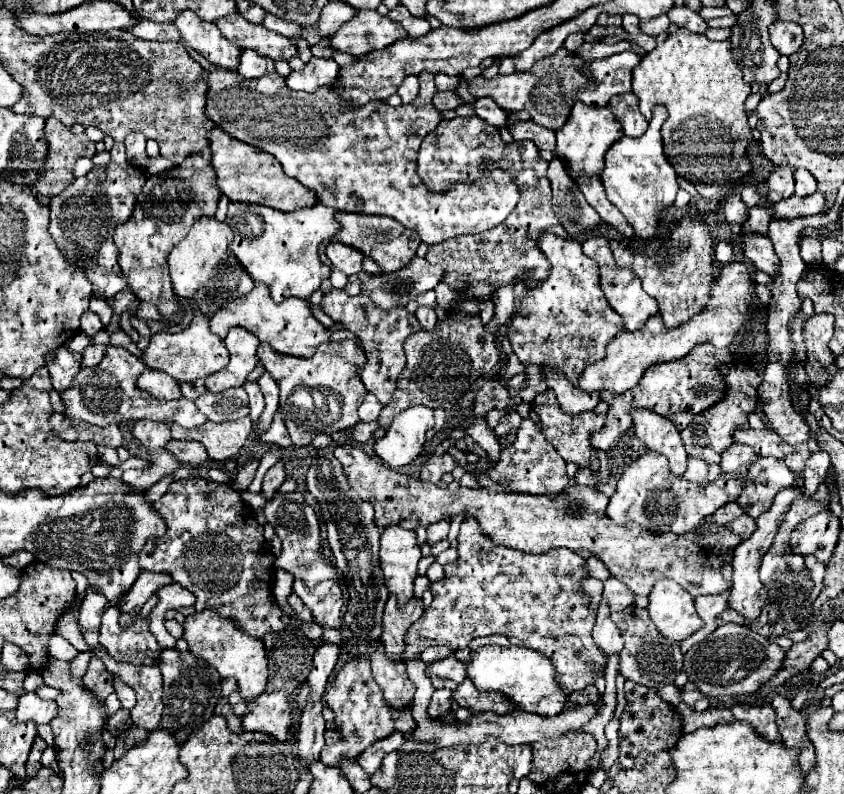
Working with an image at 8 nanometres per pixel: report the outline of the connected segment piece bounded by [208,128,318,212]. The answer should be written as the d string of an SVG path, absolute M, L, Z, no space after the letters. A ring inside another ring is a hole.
M212 128L208 132L208 140L212 148L212 166L218 176L218 188L224 196L230 198L230 202L262 204L282 212L314 206L318 202L316 194L308 186L302 186L298 180L284 174L280 162L272 154L266 154L256 146L248 146L220 128Z

